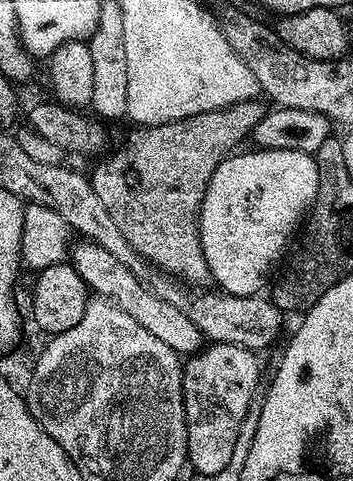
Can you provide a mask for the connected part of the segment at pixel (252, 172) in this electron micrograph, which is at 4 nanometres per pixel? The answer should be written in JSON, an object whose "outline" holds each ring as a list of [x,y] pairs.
{"outline":[[[255,148],[254,153],[235,152],[233,155],[227,156],[226,160],[221,161],[216,167],[216,171],[212,175],[210,182],[206,187],[206,193],[203,195],[202,205],[198,211],[198,238],[204,247],[204,259],[208,259],[208,267],[210,268],[210,276],[216,282],[217,288],[223,294],[232,296],[251,296],[259,292],[258,288],[267,281],[271,276],[270,268],[277,263],[287,252],[286,244],[290,241],[290,236],[294,233],[294,228],[299,228],[300,222],[307,216],[308,210],[314,203],[314,196],[318,193],[318,163],[311,154],[304,151],[280,151],[279,149],[260,149]]]}

